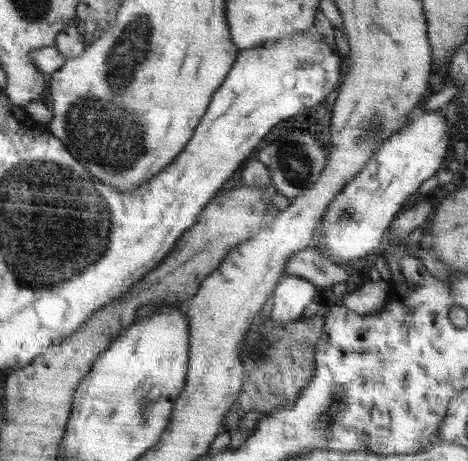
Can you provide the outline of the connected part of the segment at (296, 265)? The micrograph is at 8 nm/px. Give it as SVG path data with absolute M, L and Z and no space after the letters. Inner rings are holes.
M307 246L305 250L299 250L297 254L293 254L293 256L287 260L283 278L285 278L285 276L299 276L299 278L303 278L303 280L309 280L315 288L333 288L335 284L341 284L341 282L345 282L345 286L347 286L347 280L349 280L349 276L347 276L337 264L327 262L327 260L325 260L315 248L311 248L311 246Z

